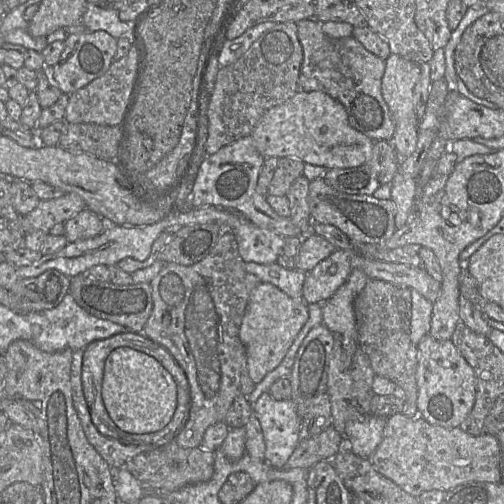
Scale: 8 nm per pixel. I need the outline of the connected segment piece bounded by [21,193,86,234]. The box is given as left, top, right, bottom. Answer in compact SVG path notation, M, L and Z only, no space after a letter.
M75 193L41 200L34 210L21 217L21 227L25 234L36 230L49 231L56 224L66 222L85 208L84 200Z

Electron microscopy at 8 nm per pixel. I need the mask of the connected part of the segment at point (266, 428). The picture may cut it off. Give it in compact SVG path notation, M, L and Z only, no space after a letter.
M264 392L252 405L263 432L265 461L274 468L282 468L300 442L302 419L296 404L290 400L275 400Z

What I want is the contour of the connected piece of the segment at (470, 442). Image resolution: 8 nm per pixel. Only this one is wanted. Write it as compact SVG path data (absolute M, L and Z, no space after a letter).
M401 412L387 417L384 437L370 461L381 475L416 498L429 490L450 491L468 482L499 483L502 479L501 448L496 435L472 436L459 427L444 428L430 424L420 416L409 418Z

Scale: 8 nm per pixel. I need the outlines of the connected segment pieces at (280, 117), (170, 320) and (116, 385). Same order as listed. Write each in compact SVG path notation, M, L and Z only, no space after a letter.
M298 91L284 103L270 108L261 117L251 136L257 150L264 158L294 157L304 163L327 169L361 166L370 159L375 142L349 124L347 112L340 102L321 91Z
M223 232L211 252L200 262L193 265L166 263L150 282L153 308L142 333L171 353L184 370L190 386L190 418L176 440L182 448L201 447L207 428L225 422L235 398L248 396L255 388L248 373L246 349L239 338L239 330L250 294L260 282L256 275L246 271L238 243L231 232Z
M118 347L106 358L102 399L113 422L131 434L147 434L165 428L177 407L177 386L172 375L152 356Z

